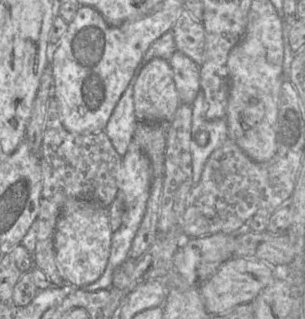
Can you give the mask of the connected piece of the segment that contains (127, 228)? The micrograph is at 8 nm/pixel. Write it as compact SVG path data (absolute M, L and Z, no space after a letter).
M133 140L128 146L126 154L122 158L121 168L118 172L118 196L124 204L122 222L118 230L113 232L111 237L110 255L104 273L101 277L86 286L80 287L86 291L94 292L112 287L113 272L124 261L129 258L133 239L142 222L147 201L150 194L151 185L151 163L146 154L141 150L139 145Z

